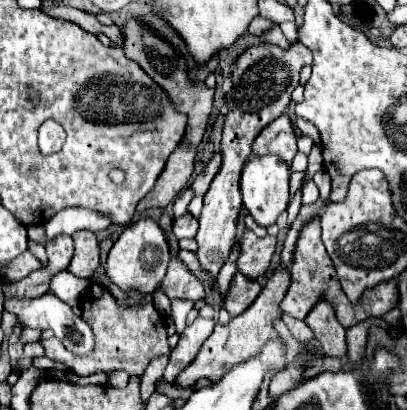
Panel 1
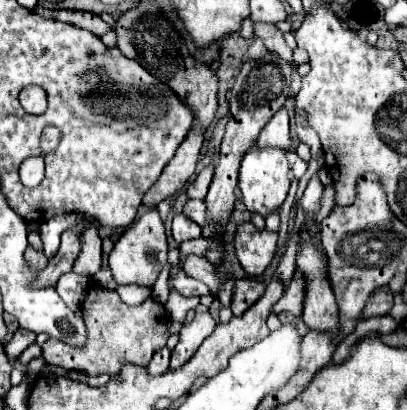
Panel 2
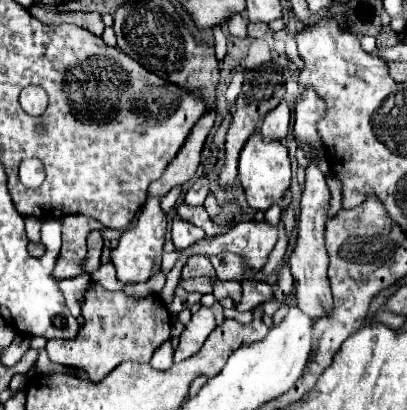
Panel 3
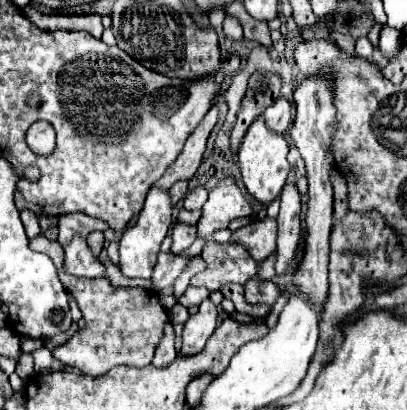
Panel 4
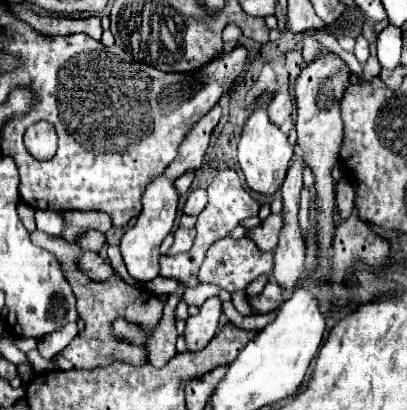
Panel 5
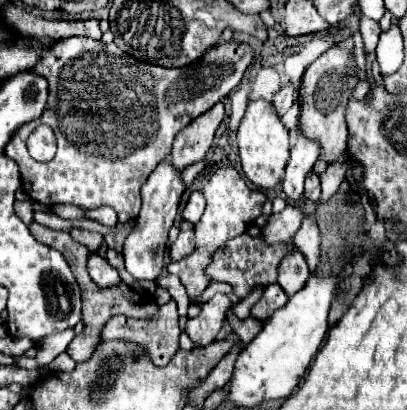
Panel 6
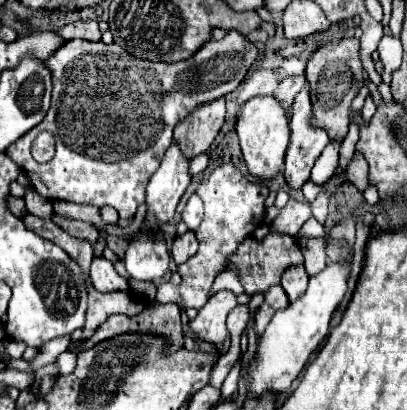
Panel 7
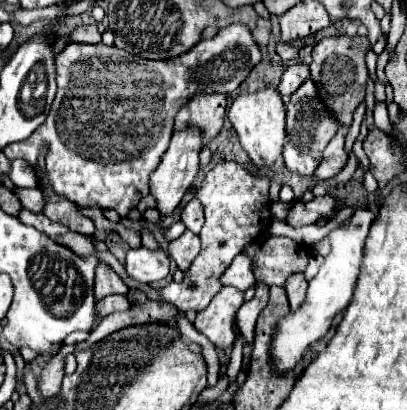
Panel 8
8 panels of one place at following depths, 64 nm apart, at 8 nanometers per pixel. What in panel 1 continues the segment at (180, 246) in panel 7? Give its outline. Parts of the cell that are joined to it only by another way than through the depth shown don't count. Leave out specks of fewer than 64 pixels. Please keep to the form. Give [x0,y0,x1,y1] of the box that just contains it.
[174,214,198,238]

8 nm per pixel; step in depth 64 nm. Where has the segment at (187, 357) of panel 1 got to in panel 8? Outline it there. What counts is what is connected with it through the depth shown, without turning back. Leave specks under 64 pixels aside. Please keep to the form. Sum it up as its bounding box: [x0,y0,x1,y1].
[194,286,244,348]

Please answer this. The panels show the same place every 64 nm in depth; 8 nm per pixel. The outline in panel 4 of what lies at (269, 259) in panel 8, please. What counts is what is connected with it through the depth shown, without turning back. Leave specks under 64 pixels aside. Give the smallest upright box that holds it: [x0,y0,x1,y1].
[190,242,260,292]

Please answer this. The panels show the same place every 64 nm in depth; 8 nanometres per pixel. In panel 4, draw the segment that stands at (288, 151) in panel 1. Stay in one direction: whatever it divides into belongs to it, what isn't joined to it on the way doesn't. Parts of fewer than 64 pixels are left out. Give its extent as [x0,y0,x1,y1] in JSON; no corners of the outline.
[264,96,292,134]

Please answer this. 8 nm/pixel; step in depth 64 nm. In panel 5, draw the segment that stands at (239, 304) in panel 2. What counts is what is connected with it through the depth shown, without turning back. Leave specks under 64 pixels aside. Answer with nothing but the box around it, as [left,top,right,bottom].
[248,280,284,314]

